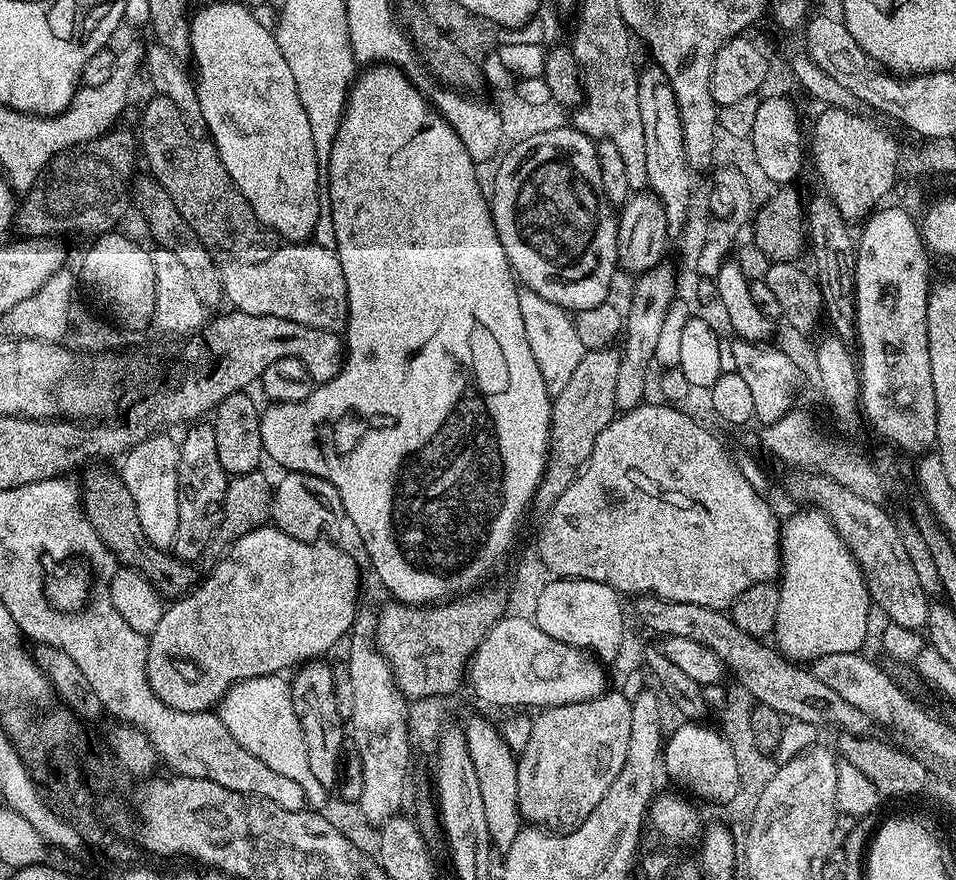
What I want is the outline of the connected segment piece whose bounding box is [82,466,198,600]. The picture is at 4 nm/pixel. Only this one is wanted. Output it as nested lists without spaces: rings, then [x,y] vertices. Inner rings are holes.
[[[96,466],[88,470],[93,472],[83,473],[85,476],[84,488],[82,484],[82,507],[90,526],[94,526],[98,538],[102,538],[104,545],[116,557],[117,565],[141,572],[151,581],[161,597],[173,600],[187,595],[198,582],[198,575],[196,576],[195,570],[192,569],[195,567],[187,560],[180,560],[171,551],[154,546],[154,542],[146,538],[142,522],[138,522],[138,510],[134,507],[130,490],[126,490],[124,481],[115,471],[107,472],[104,468],[107,467]]]

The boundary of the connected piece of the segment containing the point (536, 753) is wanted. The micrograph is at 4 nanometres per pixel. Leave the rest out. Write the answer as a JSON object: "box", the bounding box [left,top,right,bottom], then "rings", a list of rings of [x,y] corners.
{"box":[516,690,631,834],"rings":[[[606,690],[602,695],[593,700],[574,702],[566,706],[545,708],[535,713],[534,719],[532,720],[532,729],[530,730],[530,742],[526,742],[526,746],[518,753],[516,762],[516,773],[518,774],[518,806],[520,807],[521,817],[523,817],[529,825],[551,830],[559,834],[562,832],[571,832],[572,829],[578,827],[579,824],[586,822],[586,818],[590,818],[594,806],[598,806],[598,802],[602,802],[606,790],[610,790],[610,782],[614,782],[614,778],[618,778],[618,774],[622,770],[622,762],[626,762],[626,749],[630,747],[631,709],[631,700],[626,699],[620,690],[614,690],[614,692],[612,692],[612,690]]]}

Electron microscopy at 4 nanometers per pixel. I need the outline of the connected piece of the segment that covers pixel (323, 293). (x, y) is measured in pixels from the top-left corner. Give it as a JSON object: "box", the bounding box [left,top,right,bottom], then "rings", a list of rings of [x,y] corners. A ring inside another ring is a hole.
{"box":[219,242,348,330],"rings":[[[284,242],[278,250],[274,250],[272,257],[257,264],[224,258],[219,261],[219,266],[224,299],[235,311],[270,318],[290,318],[290,322],[302,322],[302,326],[315,328],[340,330],[345,327],[348,318],[346,278],[342,278],[342,262],[335,252],[314,242]]]}

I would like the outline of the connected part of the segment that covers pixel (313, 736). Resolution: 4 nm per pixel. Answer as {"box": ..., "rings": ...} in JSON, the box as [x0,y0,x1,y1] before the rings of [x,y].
{"box":[291,662,346,790],"rings":[[[308,662],[295,669],[291,677],[292,701],[294,714],[298,714],[298,722],[302,726],[302,738],[306,738],[306,759],[314,778],[322,782],[325,790],[337,787],[336,779],[340,769],[340,751],[346,739],[346,721],[338,714],[335,701],[333,665],[324,662]]]}

